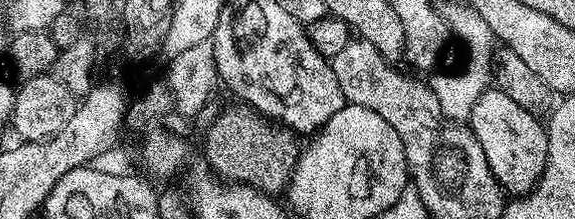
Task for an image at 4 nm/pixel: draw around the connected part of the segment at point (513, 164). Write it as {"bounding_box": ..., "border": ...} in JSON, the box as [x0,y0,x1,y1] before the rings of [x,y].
{"bounding_box":[469,88,547,196],"border":[[[488,88],[477,100],[477,104],[473,104],[469,125],[485,152],[485,160],[489,160],[491,171],[506,193],[511,196],[531,193],[539,183],[543,169],[547,167],[547,131],[544,123],[527,112],[520,103],[511,100],[505,92],[498,88]]]}

